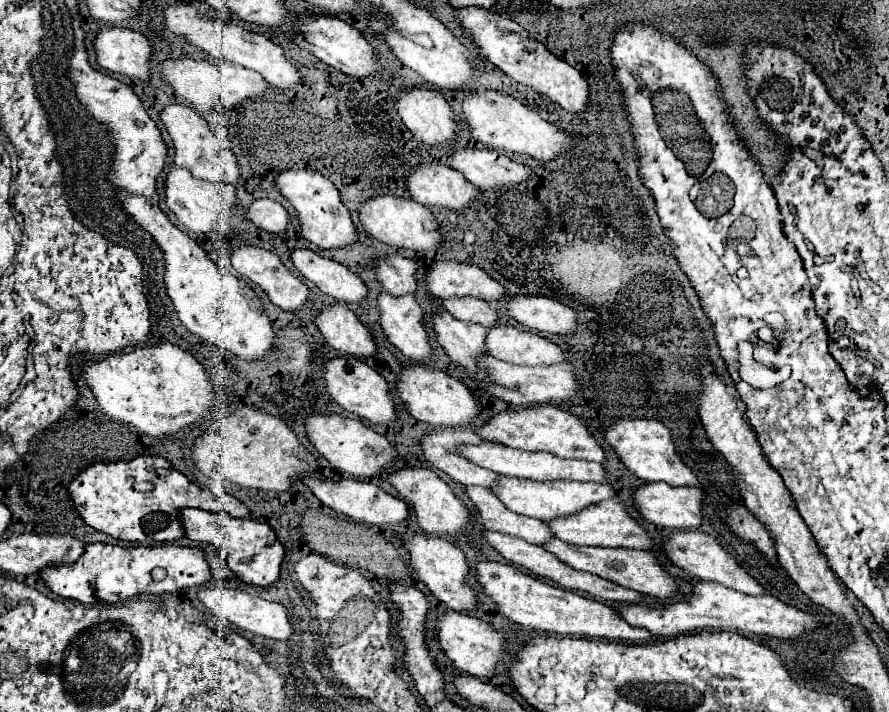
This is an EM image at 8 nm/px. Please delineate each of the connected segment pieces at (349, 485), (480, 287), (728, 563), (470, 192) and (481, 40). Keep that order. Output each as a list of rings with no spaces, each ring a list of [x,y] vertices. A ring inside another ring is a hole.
[[[303,478],[303,482],[311,488],[311,492],[329,508],[333,508],[339,514],[345,514],[353,518],[355,522],[365,522],[369,526],[393,526],[393,524],[405,524],[409,518],[409,506],[397,498],[387,494],[383,488],[363,482],[363,480],[321,480],[321,478]]]
[[[435,260],[429,266],[427,290],[441,300],[471,296],[485,302],[501,302],[507,298],[507,288],[485,270],[455,260]]]
[[[677,530],[673,532],[667,542],[665,542],[665,554],[671,558],[671,562],[683,570],[687,570],[689,574],[701,578],[701,580],[713,580],[719,582],[727,588],[745,592],[745,594],[753,594],[753,596],[763,596],[769,594],[711,534],[699,532],[699,530]]]
[[[425,164],[411,172],[407,178],[407,188],[415,202],[431,208],[465,210],[471,208],[481,192],[471,186],[455,168],[447,164]]]
[[[463,8],[463,10],[457,10],[455,16],[463,22],[463,28],[471,32],[479,52],[487,56],[495,66],[499,66],[505,74],[509,74],[515,82],[525,84],[549,96],[555,104],[559,104],[563,110],[571,114],[589,112],[591,108],[589,84],[585,82],[581,72],[575,70],[571,64],[567,64],[565,60],[551,54],[547,46],[531,38],[517,22],[513,22],[511,18],[503,18],[499,14],[491,14],[487,10],[479,10],[479,8]]]

